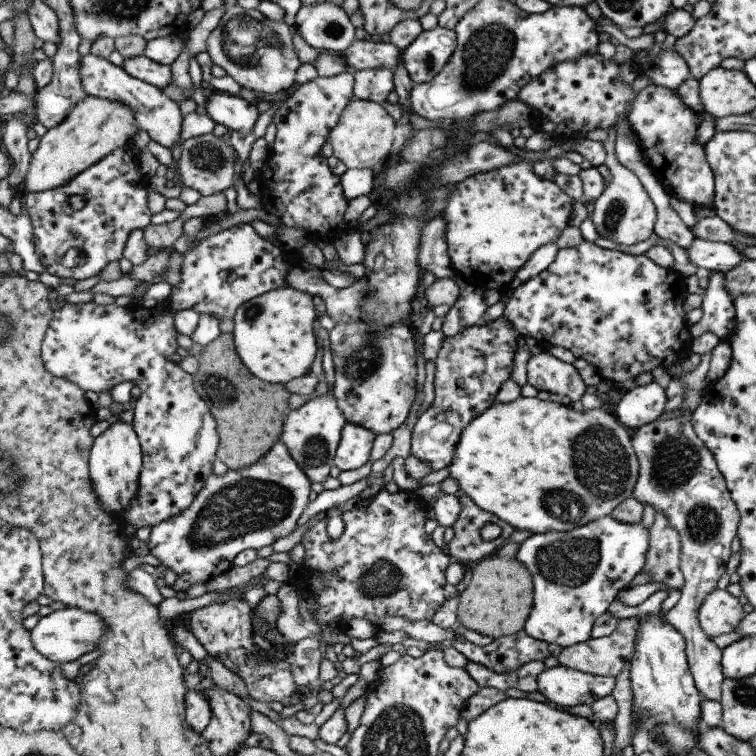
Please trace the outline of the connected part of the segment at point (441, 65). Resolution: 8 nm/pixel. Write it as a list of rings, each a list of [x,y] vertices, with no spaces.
[[[437,26],[405,50],[405,63],[415,84],[436,80],[451,63],[459,47],[457,30]]]

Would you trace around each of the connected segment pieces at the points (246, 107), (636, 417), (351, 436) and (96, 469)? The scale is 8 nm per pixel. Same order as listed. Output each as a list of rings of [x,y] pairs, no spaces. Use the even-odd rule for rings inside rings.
[[[215,91],[207,98],[208,114],[216,120],[217,124],[226,124],[244,136],[254,132],[262,113],[258,106],[250,104],[248,100],[239,95]]]
[[[657,382],[638,385],[624,395],[619,402],[616,416],[632,430],[639,430],[656,421],[666,408],[666,396]]]
[[[348,423],[337,455],[337,466],[342,471],[353,471],[372,463],[372,450],[376,432],[372,429]]]
[[[118,421],[95,440],[95,446],[91,452],[92,480],[96,485],[100,502],[108,512],[126,516],[132,502],[140,494],[144,459],[143,444],[134,424]]]

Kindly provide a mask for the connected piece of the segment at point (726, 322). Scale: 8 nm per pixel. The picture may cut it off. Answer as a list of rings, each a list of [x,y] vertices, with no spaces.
[[[710,270],[709,285],[703,297],[702,318],[691,326],[694,338],[706,332],[714,332],[721,341],[733,334],[736,324],[734,299],[724,286],[724,273]]]

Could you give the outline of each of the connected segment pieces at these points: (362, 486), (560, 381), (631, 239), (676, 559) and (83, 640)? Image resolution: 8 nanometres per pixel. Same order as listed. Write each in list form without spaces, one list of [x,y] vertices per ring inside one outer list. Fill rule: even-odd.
[[[368,478],[365,481],[360,481],[350,486],[343,486],[338,490],[326,490],[322,494],[319,493],[316,499],[310,502],[310,506],[306,508],[306,512],[300,518],[298,526],[307,523],[313,516],[322,517],[328,510],[332,510],[334,506],[340,506],[344,502],[356,498],[356,496],[361,496],[362,492],[366,492],[370,488],[370,484],[372,484],[372,480]]]
[[[547,351],[530,359],[528,382],[538,391],[548,391],[554,398],[568,396],[578,406],[588,392],[580,370],[576,370],[573,363],[564,362]]]
[[[618,128],[610,132],[610,140],[606,142],[610,158],[608,166],[613,173],[613,180],[603,194],[596,200],[591,218],[601,238],[610,239],[615,243],[634,245],[643,242],[654,232],[656,222],[656,206],[640,175],[624,166],[621,153],[617,150]]]
[[[656,512],[654,524],[649,529],[651,546],[642,573],[651,577],[652,583],[664,584],[671,590],[681,591],[686,578],[682,570],[682,545],[680,533],[668,524],[662,512]]]
[[[66,607],[42,618],[32,631],[32,638],[36,648],[44,653],[44,656],[64,664],[80,660],[82,656],[93,653],[104,642],[106,634],[108,634],[108,624],[100,614],[82,608]]]

